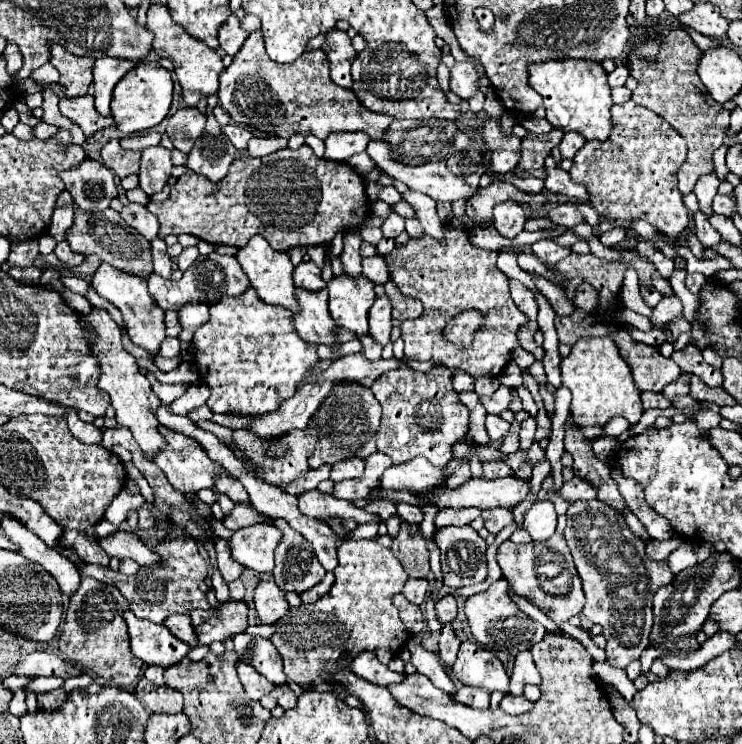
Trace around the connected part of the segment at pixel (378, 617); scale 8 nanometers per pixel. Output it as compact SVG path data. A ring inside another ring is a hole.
M343 540L337 548L337 558L339 564L333 570L335 584L329 594L315 604L291 608L289 616L275 626L277 632L271 638L283 658L285 674L305 690L313 690L311 682L315 676L329 680L329 676L325 676L327 660L351 664L351 660L345 660L345 654L371 650L381 662L389 662L411 638L397 608L391 604L391 598L399 594L407 582L407 574L395 560L393 552L383 548L377 540Z

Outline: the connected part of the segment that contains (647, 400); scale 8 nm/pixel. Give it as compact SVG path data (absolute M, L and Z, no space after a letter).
M643 392L641 400L643 400L645 410L649 410L649 408L669 408L671 406L671 402L661 392Z

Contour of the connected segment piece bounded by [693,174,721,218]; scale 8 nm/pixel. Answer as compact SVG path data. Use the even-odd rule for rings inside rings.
M709 174L709 176L701 176L701 180L697 180L695 184L695 196L697 196L697 202L699 202L699 210L709 218L713 214L713 208L711 208L711 202L713 202L713 196L717 194L717 186L719 186L719 178L715 174Z

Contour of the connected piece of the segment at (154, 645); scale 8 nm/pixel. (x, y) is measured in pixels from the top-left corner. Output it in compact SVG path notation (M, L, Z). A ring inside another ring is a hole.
M131 610L125 612L125 622L129 626L131 652L145 664L169 668L187 656L189 646L177 640L163 624L159 626L149 620L141 620Z

